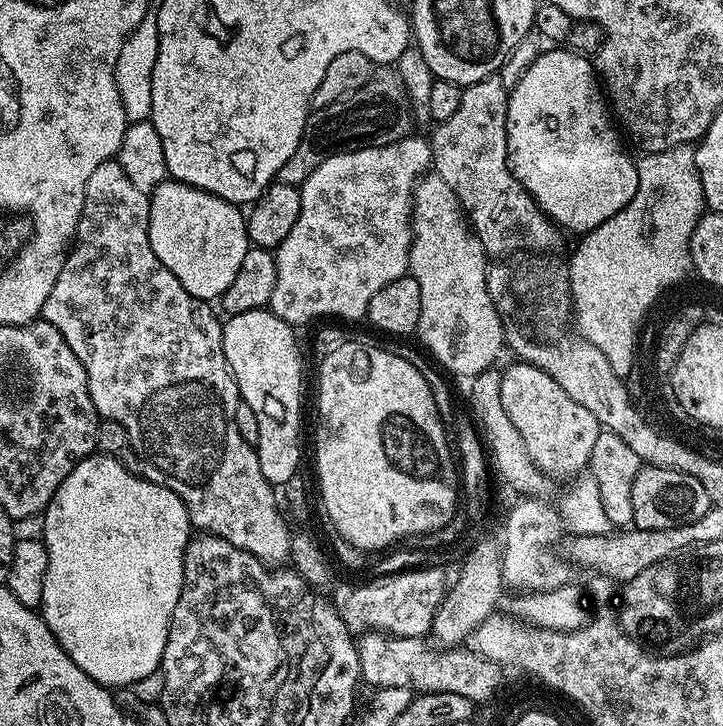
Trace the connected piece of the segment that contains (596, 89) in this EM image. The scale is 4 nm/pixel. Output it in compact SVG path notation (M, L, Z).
M557 46L553 52L542 54L521 76L521 80L516 86L510 89L508 94L508 117L506 118L506 146L508 147L508 168L514 174L514 178L522 185L528 195L536 201L540 211L548 217L553 225L561 224L564 228L569 228L572 232L587 234L593 232L602 222L606 222L618 210L622 210L634 198L638 190L638 170L634 160L624 153L624 148L620 145L621 133L616 133L617 125L610 119L610 108L606 103L605 93L598 83L598 73L593 61L587 55L571 51L567 47Z

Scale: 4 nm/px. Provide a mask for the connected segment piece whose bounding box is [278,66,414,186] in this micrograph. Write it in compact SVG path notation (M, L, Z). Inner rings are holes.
M388 66L381 67L379 70L373 71L372 77L361 88L354 90L351 96L343 96L338 98L338 102L330 102L330 106L322 106L309 111L302 138L298 142L298 146L294 146L294 154L290 154L290 158L286 158L278 179L287 184L299 186L306 178L310 178L310 174L314 174L314 170L318 170L318 166L322 166L322 162L326 162L326 158L330 158L334 154L353 152L359 148L377 148L393 144L404 139L413 131L412 124L414 125L412 100L408 97L408 91L402 82L399 71Z

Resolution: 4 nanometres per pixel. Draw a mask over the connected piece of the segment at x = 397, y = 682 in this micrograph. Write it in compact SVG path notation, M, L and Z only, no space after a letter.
M368 630L359 637L356 649L360 659L360 679L366 685L376 684L377 689L408 687L417 693L449 692L462 694L473 702L488 700L501 691L501 675L485 656L479 656L468 646L457 646L430 652L419 636L393 636L383 630Z

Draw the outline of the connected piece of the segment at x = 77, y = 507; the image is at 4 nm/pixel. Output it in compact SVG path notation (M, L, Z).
M87 456L73 463L70 474L66 474L42 513L48 565L39 611L62 650L94 682L113 690L119 690L123 684L130 686L159 669L174 606L178 606L178 594L182 594L184 551L190 539L184 500L166 485L142 477L113 456Z

